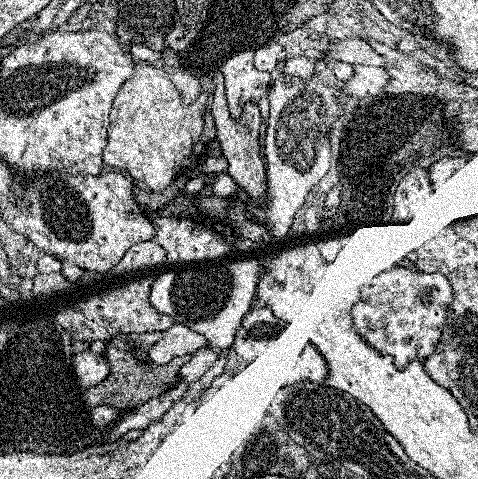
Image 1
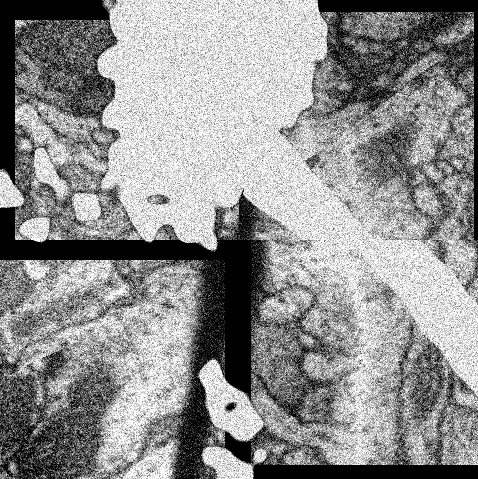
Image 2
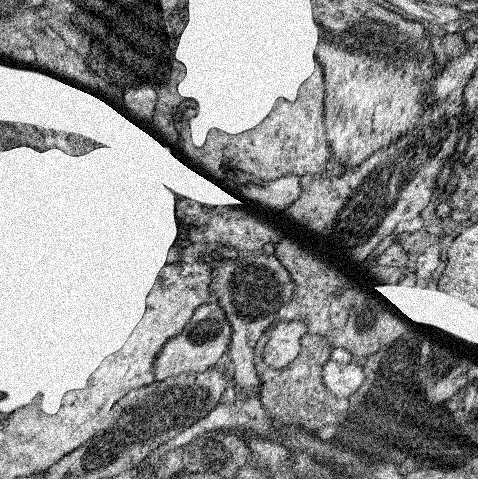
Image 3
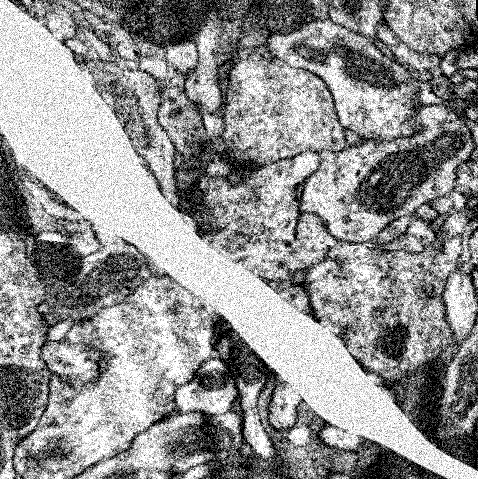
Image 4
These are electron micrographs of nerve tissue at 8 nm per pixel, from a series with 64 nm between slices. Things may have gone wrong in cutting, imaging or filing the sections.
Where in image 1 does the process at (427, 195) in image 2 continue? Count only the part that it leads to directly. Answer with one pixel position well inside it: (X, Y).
(48, 265)

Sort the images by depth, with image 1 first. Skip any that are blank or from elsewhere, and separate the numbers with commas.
1, 3, 4, 2

